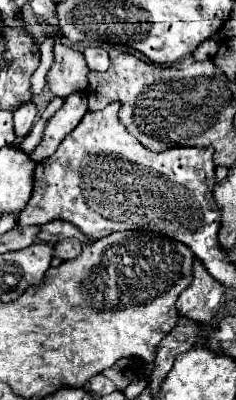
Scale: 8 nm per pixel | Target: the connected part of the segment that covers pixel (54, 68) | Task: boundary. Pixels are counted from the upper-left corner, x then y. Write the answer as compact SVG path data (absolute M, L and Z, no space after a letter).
M40 20L40 26L44 30L44 36L54 40L54 62L46 74L50 92L54 96L66 98L74 92L74 88L86 88L88 66L84 54L62 44L62 40L56 36L58 26L50 26L46 20Z

